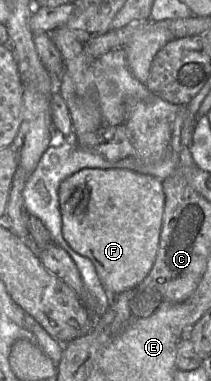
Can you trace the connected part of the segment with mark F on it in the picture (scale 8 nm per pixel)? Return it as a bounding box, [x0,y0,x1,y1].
[58,168,165,297]

